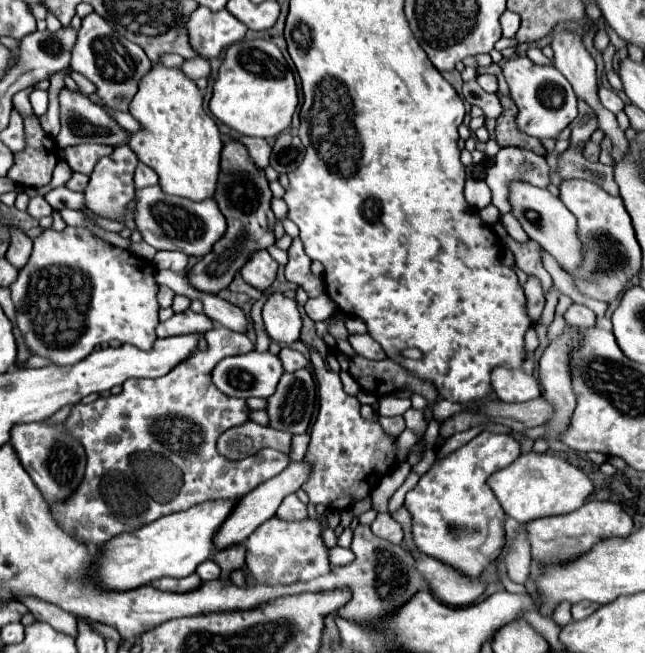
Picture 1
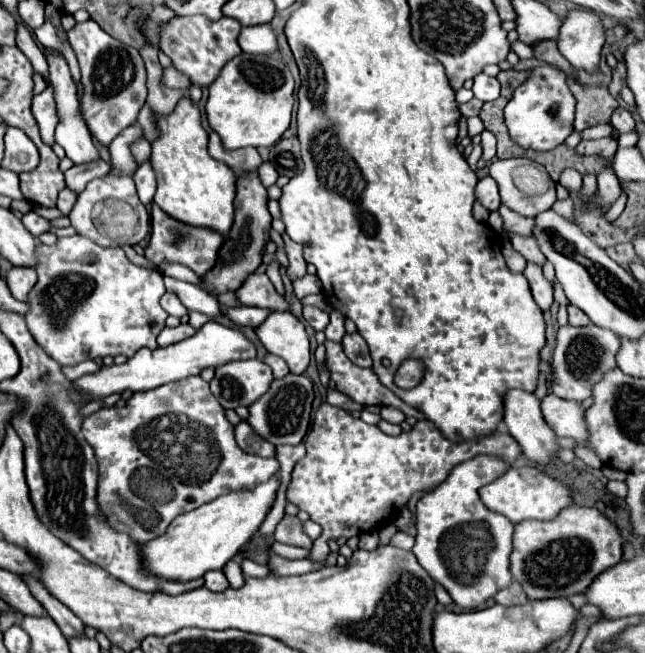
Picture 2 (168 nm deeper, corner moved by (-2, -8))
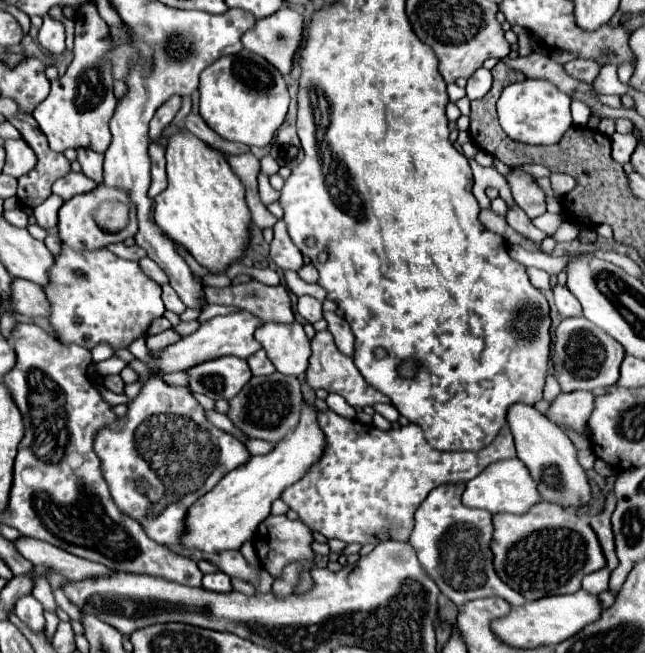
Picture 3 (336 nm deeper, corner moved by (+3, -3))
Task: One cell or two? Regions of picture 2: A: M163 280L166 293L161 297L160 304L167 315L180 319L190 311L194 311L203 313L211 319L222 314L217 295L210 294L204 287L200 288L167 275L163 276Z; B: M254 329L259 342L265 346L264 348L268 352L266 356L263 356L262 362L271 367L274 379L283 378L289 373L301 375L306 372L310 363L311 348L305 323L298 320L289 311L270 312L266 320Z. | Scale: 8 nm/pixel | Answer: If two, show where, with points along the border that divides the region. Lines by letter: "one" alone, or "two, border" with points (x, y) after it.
A: two, border (166, 292), (171, 291), (190, 310)
B: two, border (268, 353), (279, 357), (286, 364), (290, 372)

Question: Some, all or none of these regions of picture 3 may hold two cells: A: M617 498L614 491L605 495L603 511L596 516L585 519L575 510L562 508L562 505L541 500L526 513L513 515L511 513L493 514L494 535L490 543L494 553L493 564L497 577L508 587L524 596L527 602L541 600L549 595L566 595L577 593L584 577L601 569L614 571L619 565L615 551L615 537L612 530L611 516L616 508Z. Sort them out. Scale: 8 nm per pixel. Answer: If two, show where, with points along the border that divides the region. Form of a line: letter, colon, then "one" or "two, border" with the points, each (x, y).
A: two, border (588, 519), (587, 521), (601, 546), (607, 567)

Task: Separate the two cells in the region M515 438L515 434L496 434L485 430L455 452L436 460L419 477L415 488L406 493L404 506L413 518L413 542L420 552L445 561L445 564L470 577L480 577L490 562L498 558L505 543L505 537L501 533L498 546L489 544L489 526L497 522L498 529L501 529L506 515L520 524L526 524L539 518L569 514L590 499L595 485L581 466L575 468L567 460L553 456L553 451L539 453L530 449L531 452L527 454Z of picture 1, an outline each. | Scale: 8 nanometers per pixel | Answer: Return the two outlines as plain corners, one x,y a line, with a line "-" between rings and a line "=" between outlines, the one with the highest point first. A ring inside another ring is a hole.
485,430
455,452
436,460
419,477
415,488
406,493
404,506
413,518
413,542
420,552
445,561
445,564
470,577
480,577
490,562
498,558
505,537
499,534
498,546
491,546
489,526
497,522
498,529
501,529
506,514
488,480
494,472
507,468
524,452
515,438
515,434
496,434
=
533,449
524,451
507,468
498,470
489,477
488,484
505,514
520,524
539,518
569,514
590,499
595,485
581,466
573,466
567,460
553,456
553,451
539,453

